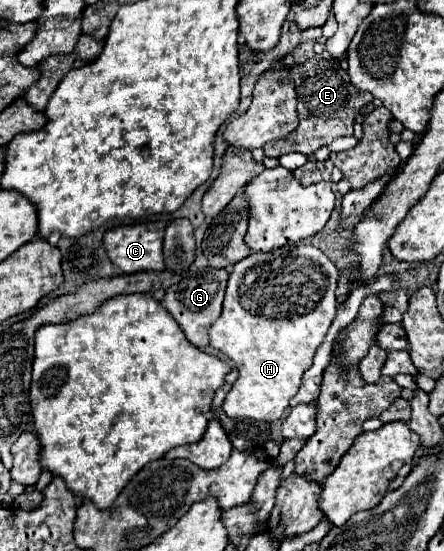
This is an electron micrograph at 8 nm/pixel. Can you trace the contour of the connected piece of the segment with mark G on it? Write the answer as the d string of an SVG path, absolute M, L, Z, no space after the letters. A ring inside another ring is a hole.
M208 266L208 268L200 270L196 276L184 278L178 286L172 286L166 292L164 300L162 300L166 310L170 310L170 314L176 318L176 322L182 326L186 338L198 348L204 348L204 346L210 344L208 328L218 320L218 316L222 312L226 282L228 282L228 272L226 270L218 270L218 268Z

